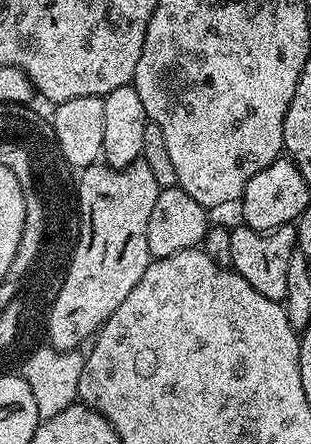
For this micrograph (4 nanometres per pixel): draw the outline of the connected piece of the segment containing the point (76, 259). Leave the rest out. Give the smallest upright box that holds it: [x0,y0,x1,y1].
[46,158,161,352]

